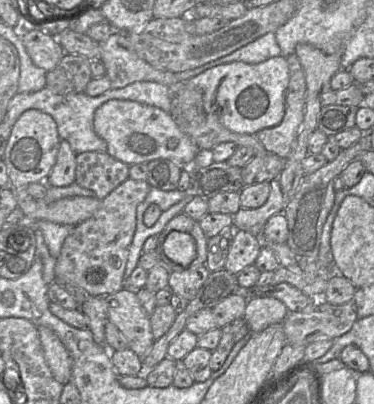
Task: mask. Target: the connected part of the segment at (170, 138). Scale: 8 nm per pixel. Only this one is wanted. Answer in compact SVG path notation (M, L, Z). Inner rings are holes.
M111 99L99 106L93 118L95 133L107 143L107 152L117 160L128 165L147 163L155 159L168 159L182 170L187 171L190 176L194 172L193 160L199 152L197 144L186 135L176 124L169 112L131 100Z

